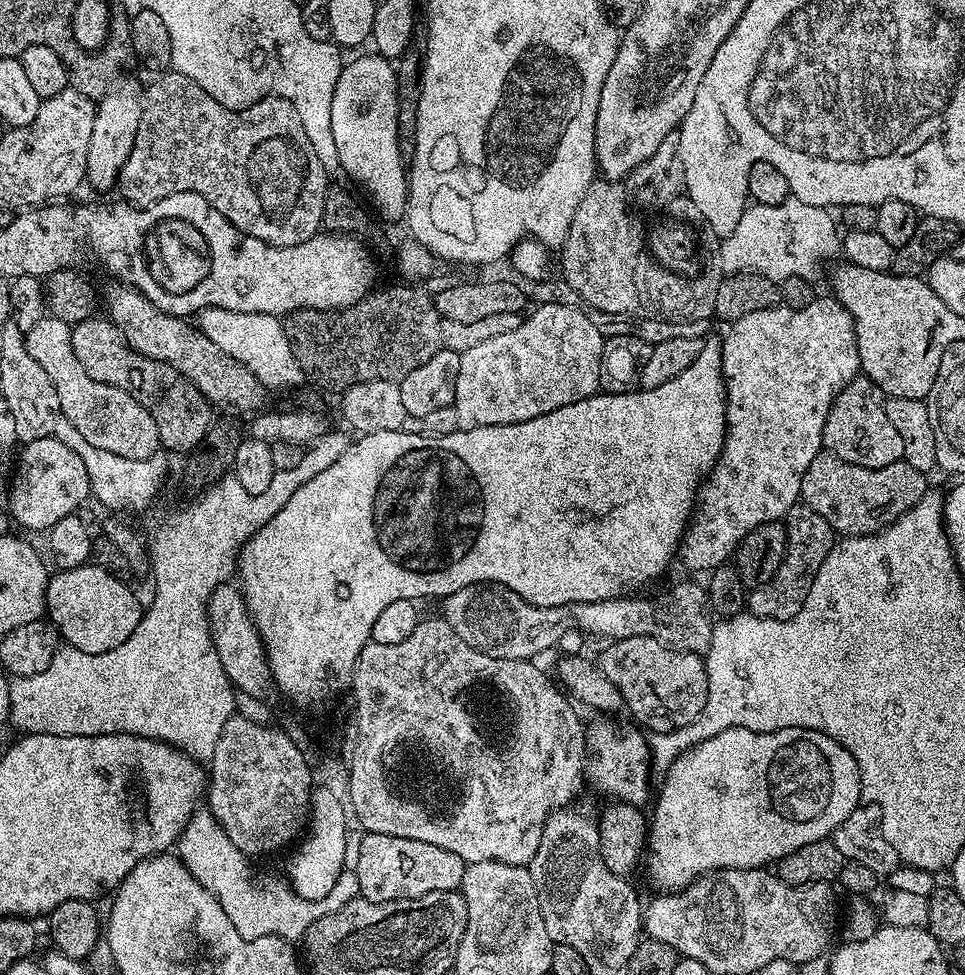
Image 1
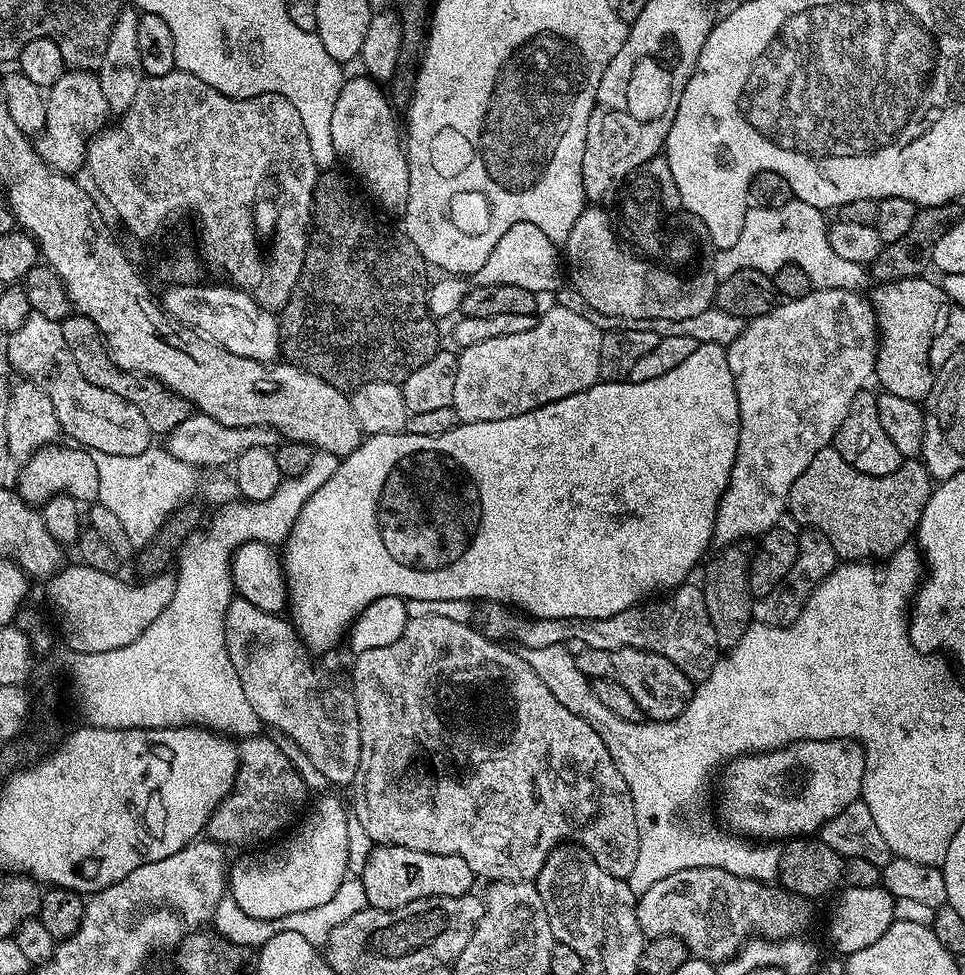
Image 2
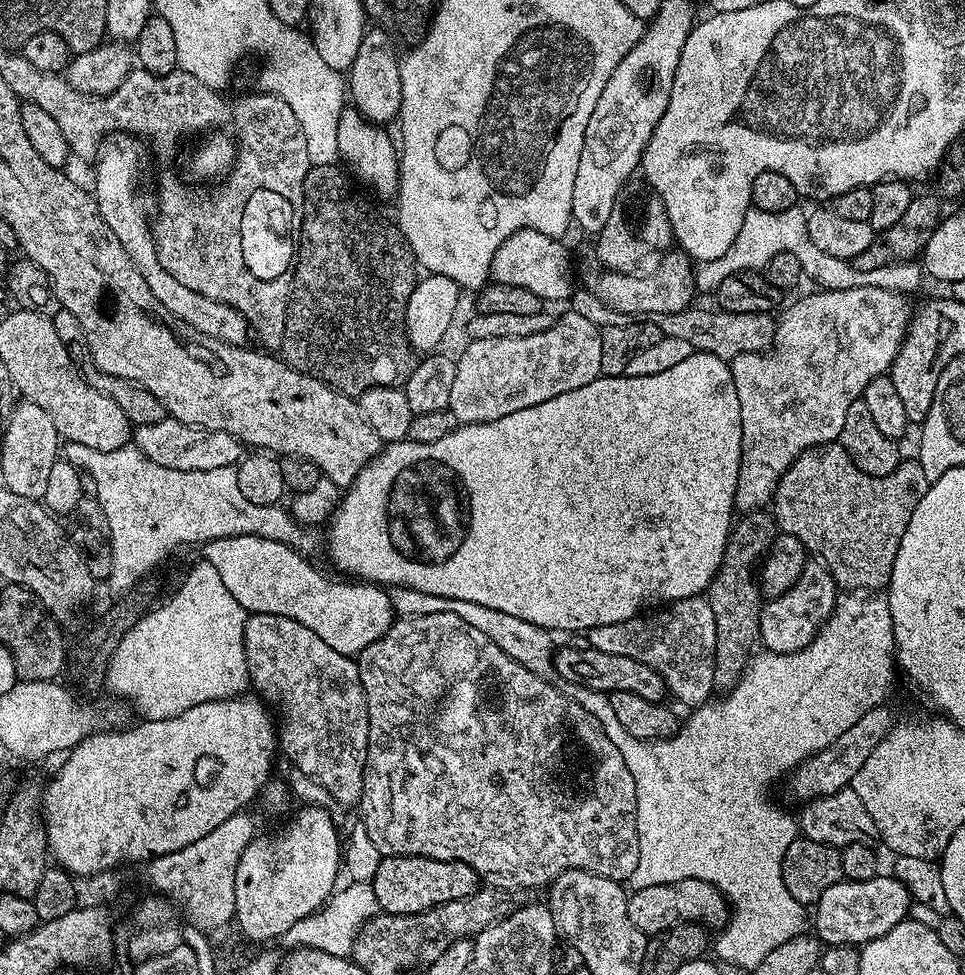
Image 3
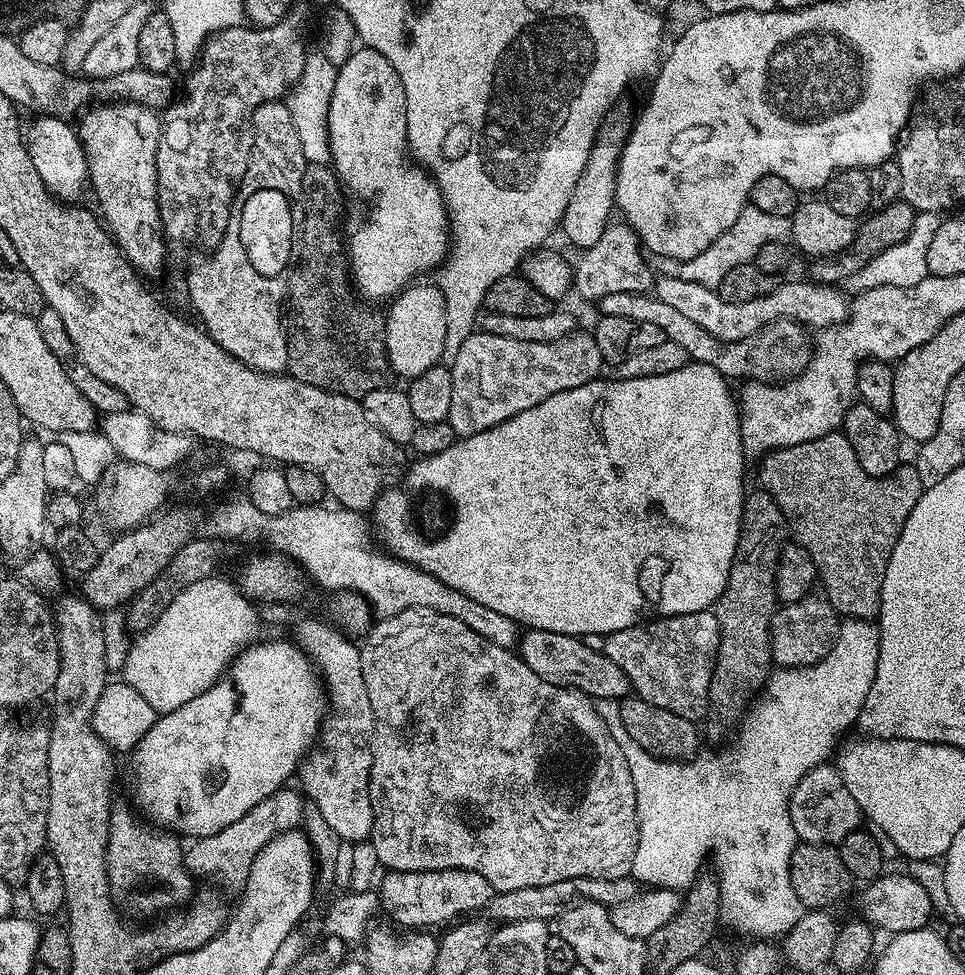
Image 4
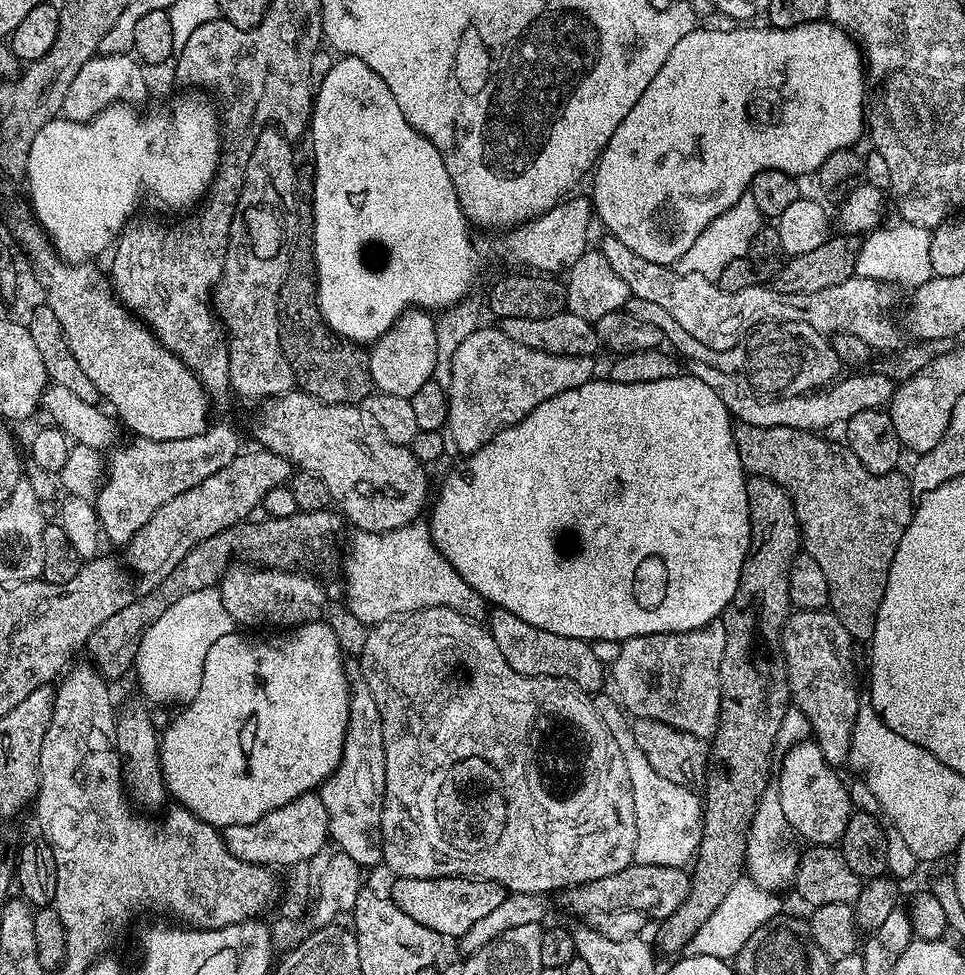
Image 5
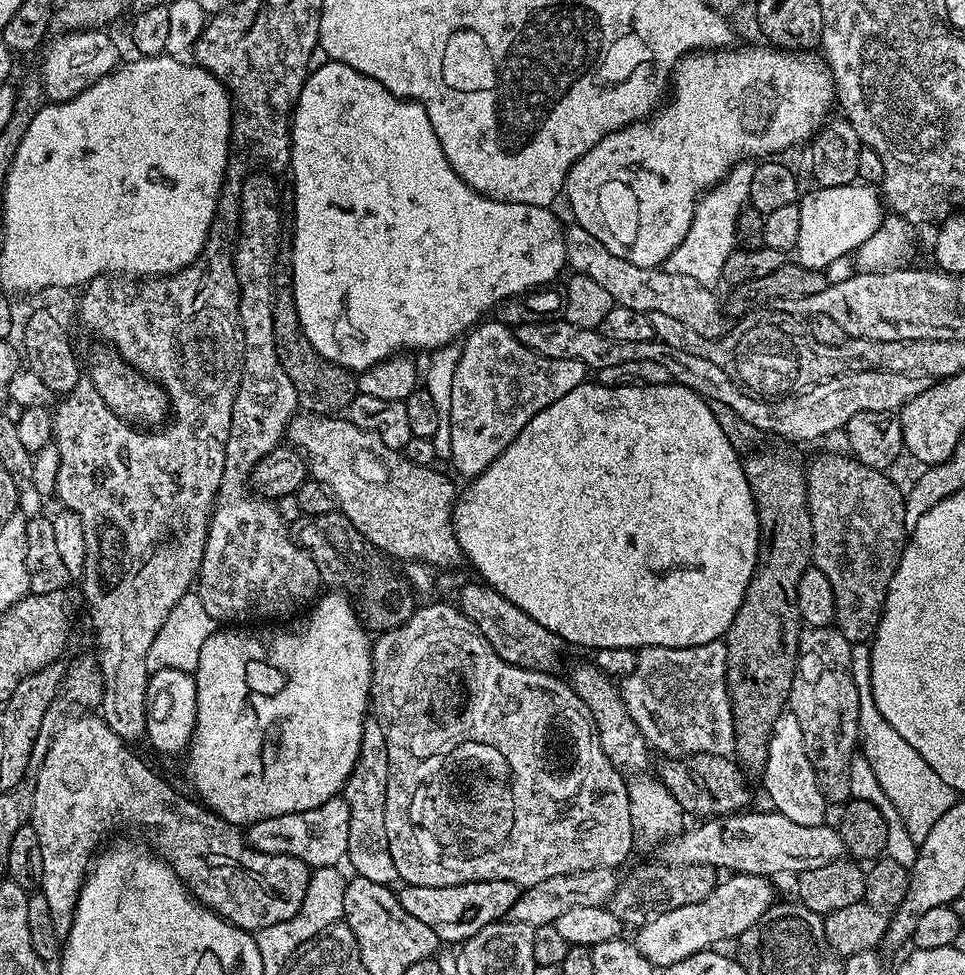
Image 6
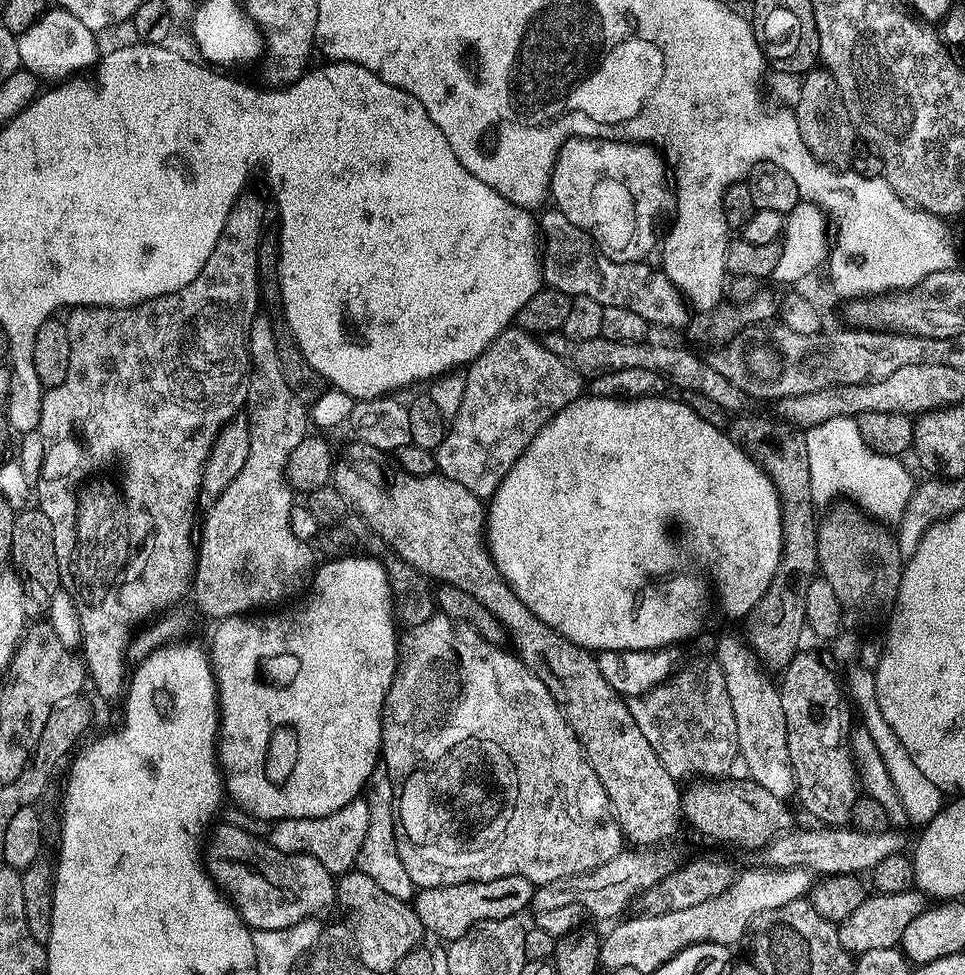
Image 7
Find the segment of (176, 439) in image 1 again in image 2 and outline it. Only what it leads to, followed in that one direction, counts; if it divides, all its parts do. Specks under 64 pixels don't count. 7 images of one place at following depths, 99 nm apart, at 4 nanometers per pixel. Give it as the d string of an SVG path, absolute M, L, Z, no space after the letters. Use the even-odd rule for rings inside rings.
M73 314L60 321L62 338L66 338L66 346L70 354L74 354L74 362L78 370L82 370L82 378L102 390L110 390L118 394L126 402L138 406L142 418L146 418L146 426L157 437L167 437L180 422L187 420L190 415L190 405L178 394L174 394L162 382L158 382L153 376L141 376L134 372L123 372L108 356L108 349L102 339L100 331L90 322L90 318Z

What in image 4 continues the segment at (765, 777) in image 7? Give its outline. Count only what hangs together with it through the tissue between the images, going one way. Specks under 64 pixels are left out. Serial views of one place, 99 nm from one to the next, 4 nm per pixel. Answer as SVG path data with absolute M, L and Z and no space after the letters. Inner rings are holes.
M821 762L817 768L803 776L798 786L794 786L788 805L797 841L839 846L846 838L846 834L861 827L862 813L858 802L854 802L854 794L850 794L847 779L830 765L831 763Z

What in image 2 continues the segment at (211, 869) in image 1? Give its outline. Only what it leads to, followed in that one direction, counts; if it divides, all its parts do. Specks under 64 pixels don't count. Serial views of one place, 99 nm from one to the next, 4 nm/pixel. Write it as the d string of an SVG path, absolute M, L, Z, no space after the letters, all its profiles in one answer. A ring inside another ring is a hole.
M346 878L342 882L342 886L338 886L338 891L334 893L334 898L330 898L330 902L316 904L310 910L302 910L298 914L286 914L277 920L250 918L250 914L246 914L243 903L239 899L222 899L216 907L214 928L229 944L239 946L241 949L243 949L242 947L252 948L251 950L259 949L260 945L265 944L270 938L274 938L274 934L282 934L286 930L294 930L294 934L302 934L302 938L306 938L306 942L324 946L327 945L334 926L342 926L342 922L346 922L346 918L354 918L354 914L358 914L366 907L368 907L368 899L362 882L359 878Z

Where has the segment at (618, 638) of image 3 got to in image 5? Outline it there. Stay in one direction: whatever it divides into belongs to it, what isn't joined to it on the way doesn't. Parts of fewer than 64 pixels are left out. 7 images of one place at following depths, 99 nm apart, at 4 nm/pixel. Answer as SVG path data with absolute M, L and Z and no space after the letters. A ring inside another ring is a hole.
M720 618L689 632L663 632L635 636L621 643L618 658L614 658L614 662L610 665L610 684L616 687L615 695L625 713L636 718L666 722L686 734L711 738L716 735L716 727L720 721L722 650L726 650L726 630L724 621Z

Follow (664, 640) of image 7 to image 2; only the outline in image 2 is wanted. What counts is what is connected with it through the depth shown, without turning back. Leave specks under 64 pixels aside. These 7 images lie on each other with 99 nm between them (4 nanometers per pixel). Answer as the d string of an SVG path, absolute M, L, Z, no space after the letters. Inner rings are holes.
M697 344L694 354L690 354L686 362L662 374L662 378L650 378L650 382L634 382L627 378L597 382L585 392L570 394L570 398L558 398L558 402L538 406L538 410L518 414L514 418L473 424L460 422L446 434L437 436L410 434L406 430L368 436L361 439L349 456L340 460L338 470L330 474L330 482L326 482L314 498L302 506L302 514L298 514L282 545L287 603L292 610L290 623L304 641L305 648L316 653L328 652L339 640L343 641L359 613L375 599L388 595L404 601L480 600L511 606L532 618L573 620L610 618L614 614L622 614L622 610L647 601L653 594L679 588L691 577L688 575L695 570L696 563L698 568L705 559L704 551L713 547L714 522L720 499L734 470L739 437L738 394L734 390L734 374L730 374L728 349L722 344Z

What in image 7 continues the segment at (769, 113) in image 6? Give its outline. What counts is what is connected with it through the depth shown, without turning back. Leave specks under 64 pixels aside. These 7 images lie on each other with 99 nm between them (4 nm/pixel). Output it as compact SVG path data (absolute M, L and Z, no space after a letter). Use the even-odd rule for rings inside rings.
M576 136L556 155L550 196L556 199L559 212L592 237L603 256L614 262L639 264L657 251L656 227L664 211L674 204L664 164L665 157L647 142Z

